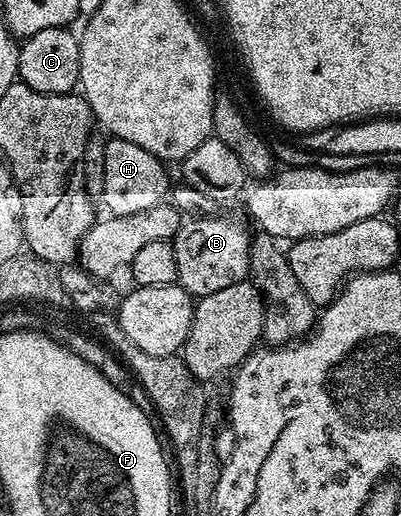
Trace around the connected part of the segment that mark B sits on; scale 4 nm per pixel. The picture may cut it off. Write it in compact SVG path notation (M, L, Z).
M199 216L187 220L178 228L172 242L176 255L177 284L183 285L195 299L245 281L250 273L251 231L230 217L220 216Z

